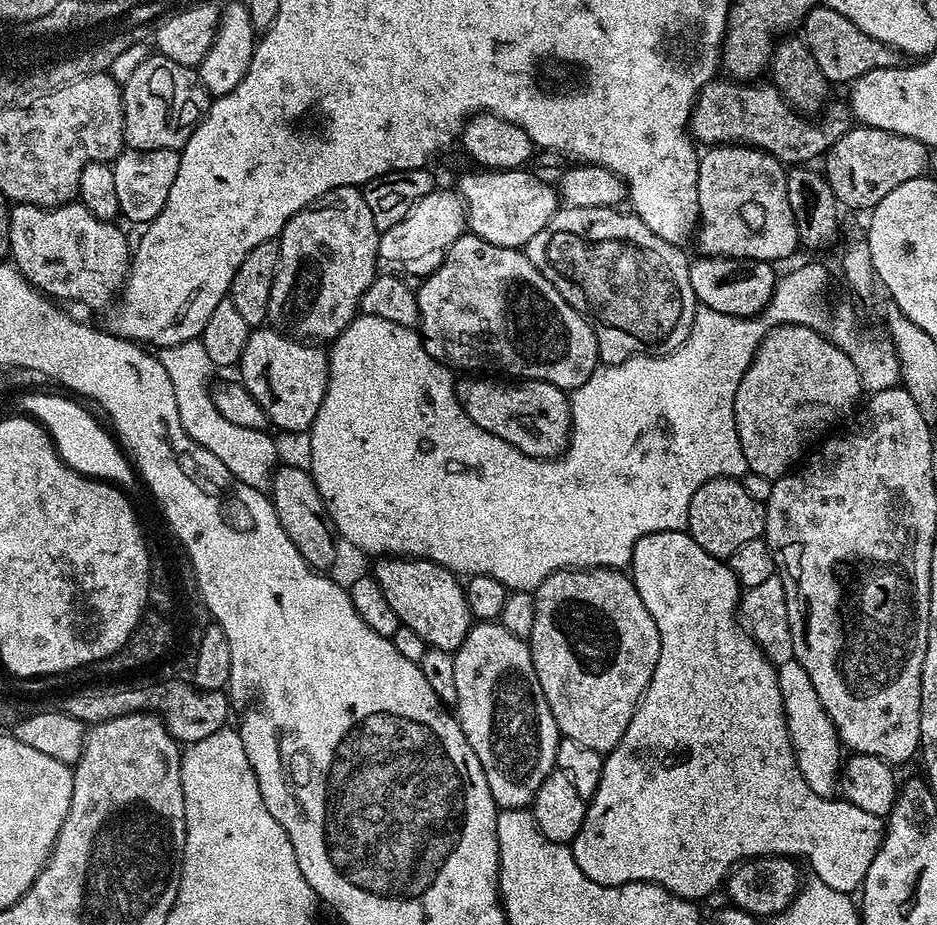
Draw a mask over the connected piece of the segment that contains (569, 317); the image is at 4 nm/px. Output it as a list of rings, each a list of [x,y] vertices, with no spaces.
[[[465,234],[458,237],[454,242],[454,246],[450,246],[444,261],[432,273],[423,277],[419,284],[415,289],[418,310],[420,311],[418,331],[420,339],[423,340],[426,346],[426,354],[430,354],[430,358],[434,358],[439,364],[446,364],[453,370],[465,368],[465,373],[468,374],[496,374],[492,372],[505,372],[508,375],[505,377],[508,378],[541,380],[542,382],[550,382],[554,386],[565,390],[575,390],[578,386],[582,386],[582,382],[586,382],[586,378],[590,378],[590,374],[594,374],[594,370],[598,367],[600,355],[596,345],[596,335],[591,326],[588,325],[588,320],[581,312],[574,310],[574,306],[570,306],[570,302],[566,302],[566,298],[562,298],[562,294],[558,294],[558,290],[554,290],[552,283],[532,265],[530,258],[519,248],[494,246],[482,238]]]

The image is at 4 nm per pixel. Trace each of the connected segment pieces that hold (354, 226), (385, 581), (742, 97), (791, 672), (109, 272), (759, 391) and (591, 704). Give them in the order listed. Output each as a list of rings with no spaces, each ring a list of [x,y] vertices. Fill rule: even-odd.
[[[359,187],[335,188],[318,198],[309,208],[303,208],[286,222],[280,231],[280,265],[270,290],[267,323],[278,332],[305,342],[331,342],[350,326],[360,312],[362,294],[378,274],[380,229],[366,206],[366,198]]]
[[[380,558],[375,564],[378,586],[382,586],[382,594],[390,602],[390,610],[398,614],[401,625],[419,634],[427,647],[455,653],[474,623],[461,577],[433,560]]]
[[[720,79],[711,80],[696,97],[696,105],[692,107],[692,138],[701,145],[704,143],[704,146],[742,144],[769,152],[785,166],[804,166],[812,162],[815,156],[823,157],[834,146],[834,142],[848,132],[854,120],[847,103],[832,104],[815,120],[792,108],[771,83]],[[814,121],[818,121],[817,124]]]
[[[796,659],[779,664],[776,677],[778,690],[782,692],[784,699],[784,713],[794,758],[798,762],[798,770],[802,770],[802,778],[806,778],[806,783],[810,786],[810,790],[814,790],[814,794],[835,797],[838,792],[838,769],[842,764],[842,755],[840,756],[842,745],[834,722],[830,722],[826,714],[814,690],[814,682],[810,682],[810,674],[802,670],[802,666]]]
[[[79,202],[64,204],[60,208],[12,204],[8,213],[8,237],[10,238],[8,250],[11,263],[33,288],[40,289],[49,298],[68,296],[72,288],[86,287],[88,275],[92,272],[92,304],[96,308],[107,309],[123,289],[130,267],[130,240],[128,244],[123,230],[115,228],[116,226],[111,220],[94,218],[94,214],[90,214],[90,210],[86,210],[86,206]]]
[[[801,324],[769,329],[735,392],[735,429],[748,472],[768,482],[787,475],[818,436],[857,409],[863,392],[854,362],[821,331]]]
[[[566,568],[562,572],[550,574],[534,589],[536,609],[534,610],[534,630],[530,637],[532,661],[538,674],[538,686],[542,686],[542,694],[550,706],[550,714],[554,714],[554,722],[558,726],[561,737],[574,738],[574,742],[582,746],[590,746],[590,750],[598,750],[602,754],[613,752],[622,742],[622,734],[626,734],[626,726],[630,726],[630,718],[634,718],[634,710],[640,705],[648,683],[652,680],[654,666],[658,666],[660,653],[660,635],[654,618],[650,618],[650,610],[646,610],[646,602],[642,602],[642,594],[634,586],[631,575],[627,571],[614,568]]]

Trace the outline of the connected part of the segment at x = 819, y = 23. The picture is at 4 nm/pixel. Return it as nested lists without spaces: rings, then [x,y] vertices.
[[[827,6],[811,8],[805,14],[802,21],[802,39],[810,53],[814,54],[819,69],[825,74],[829,85],[844,84],[851,85],[862,74],[879,68],[898,68],[905,63],[905,53],[899,52],[889,44],[884,44],[878,38],[870,38],[866,30],[858,30],[850,18],[838,14],[838,10]]]

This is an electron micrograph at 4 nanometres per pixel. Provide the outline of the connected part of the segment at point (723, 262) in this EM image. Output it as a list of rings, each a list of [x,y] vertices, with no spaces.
[[[705,256],[688,265],[690,286],[694,286],[697,301],[710,310],[731,316],[758,316],[770,302],[776,289],[778,272],[766,260],[733,260],[727,256]]]

